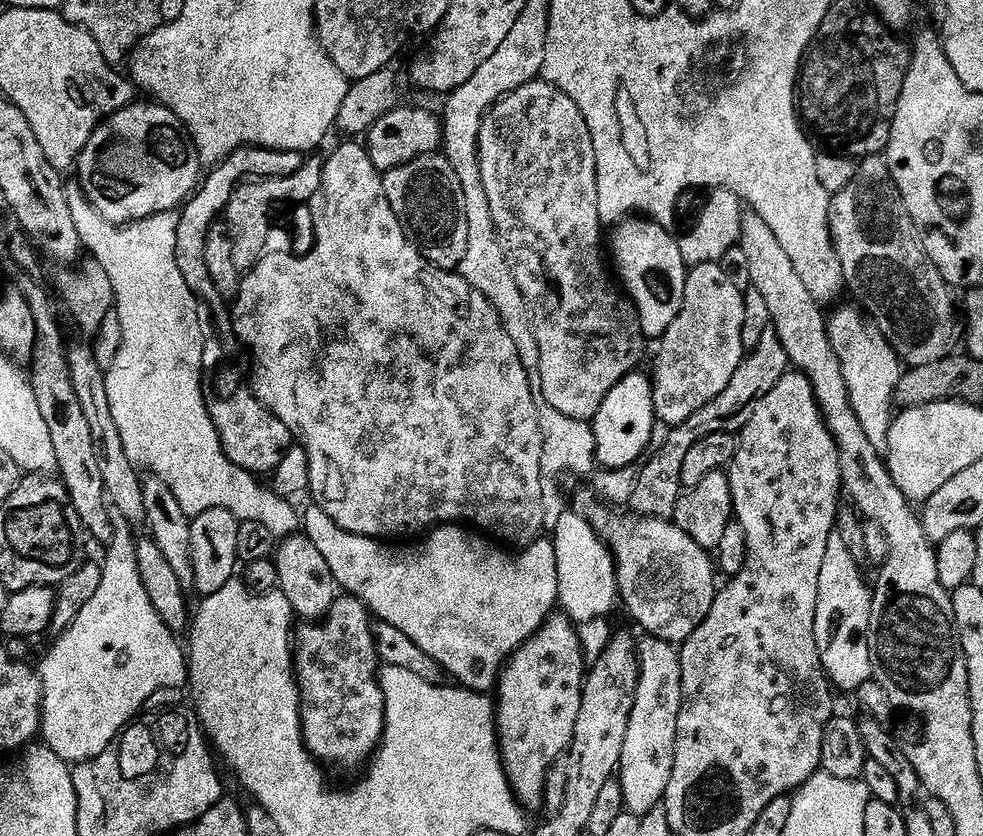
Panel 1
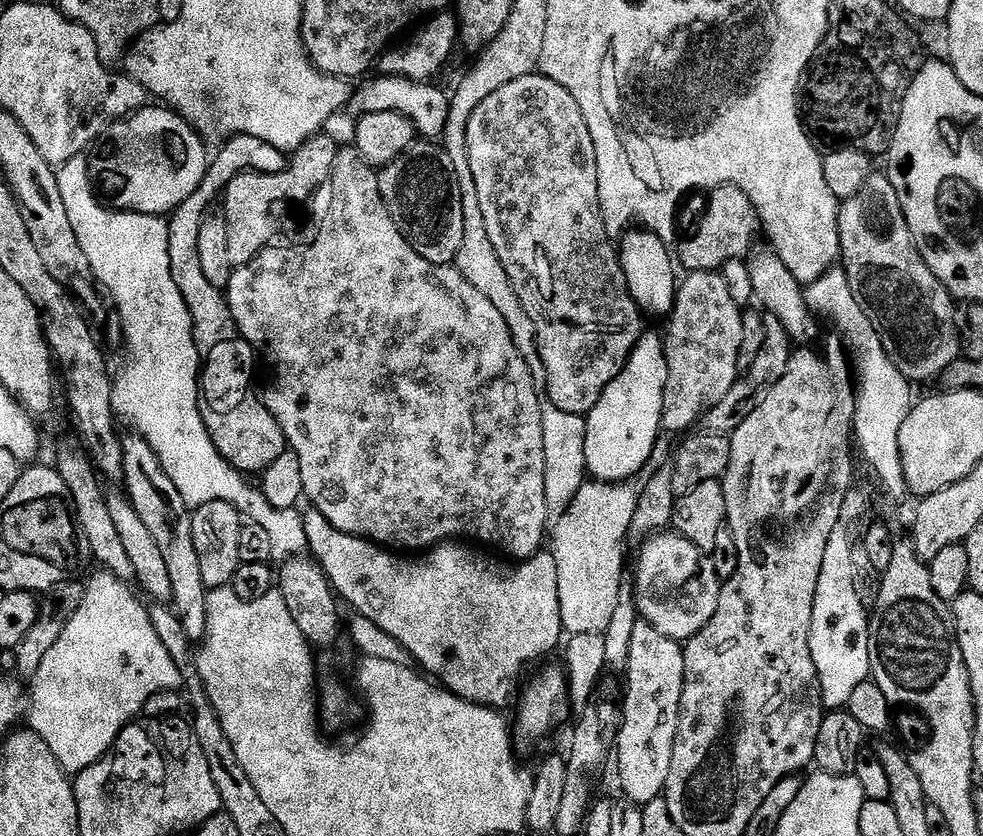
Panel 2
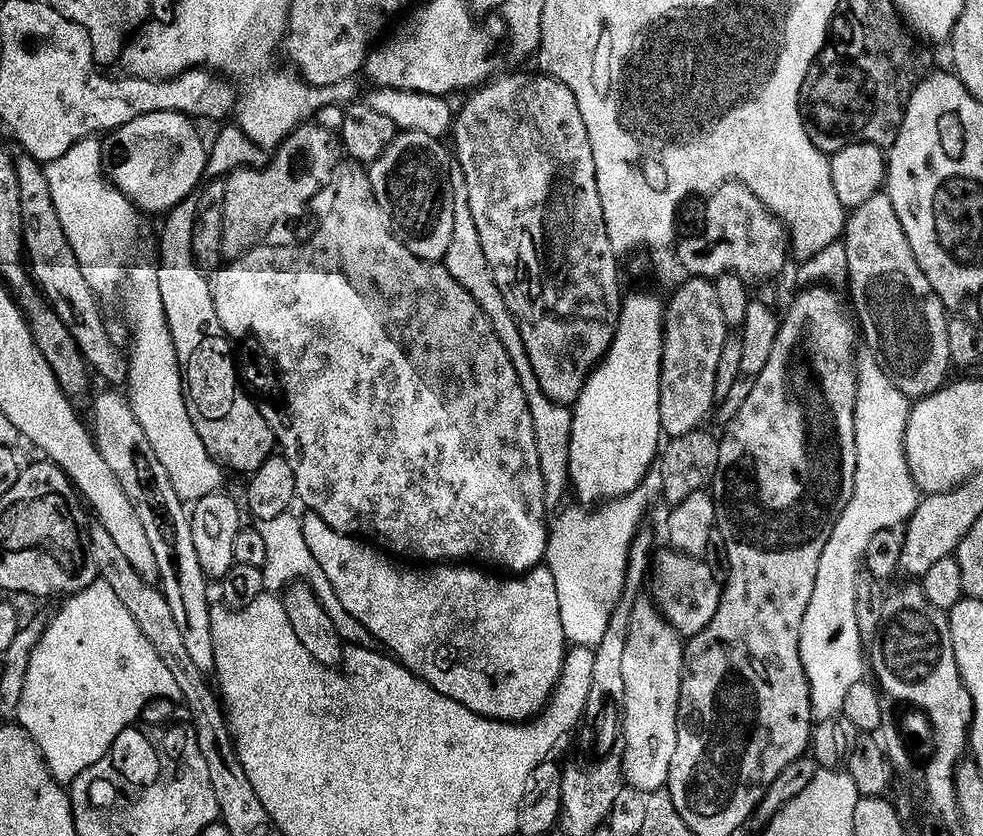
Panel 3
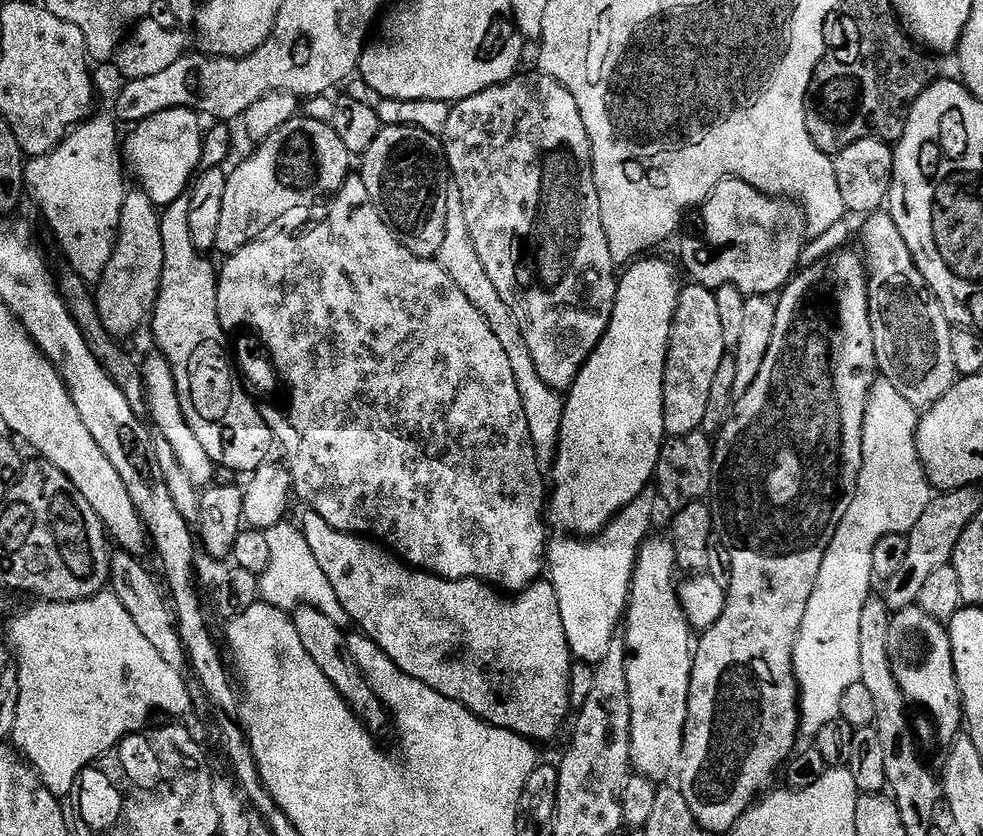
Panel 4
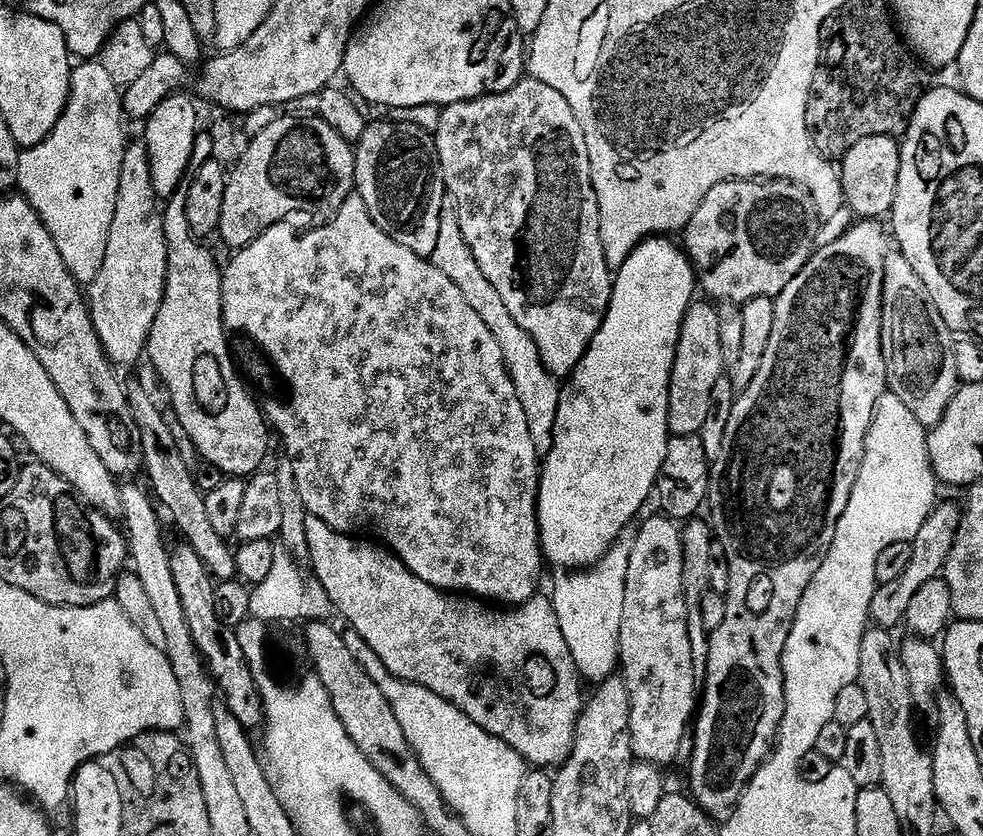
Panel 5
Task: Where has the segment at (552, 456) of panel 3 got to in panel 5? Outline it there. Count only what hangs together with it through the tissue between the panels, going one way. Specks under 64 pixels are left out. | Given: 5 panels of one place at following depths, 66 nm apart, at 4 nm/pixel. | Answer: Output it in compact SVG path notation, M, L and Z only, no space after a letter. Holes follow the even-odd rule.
M445 195L442 202L442 222L438 226L438 246L434 246L434 254L430 259L435 268L442 270L442 274L446 274L446 278L450 278L450 282L454 282L454 286L458 286L458 290L462 290L462 298L466 298L466 302L470 302L470 306L478 314L478 318L482 318L482 322L486 322L486 326L490 326L490 334L494 334L494 338L498 338L498 346L502 346L502 358L506 362L508 373L514 382L514 390L518 390L522 410L526 410L526 422L530 422L530 438L534 438L536 453L541 458L547 456L552 449L561 385L558 383L557 377L551 376L546 370L546 366L538 354L538 346L534 342L534 338L530 338L530 334L526 334L526 330L522 330L522 326L518 326L518 322L514 322L514 318L510 314L510 310L506 310L498 290L494 290L494 286L490 286L490 278L486 278L486 274L482 274L482 266L478 266L470 246L466 246L466 238L462 238L462 222L458 222L456 203L454 198L449 195Z

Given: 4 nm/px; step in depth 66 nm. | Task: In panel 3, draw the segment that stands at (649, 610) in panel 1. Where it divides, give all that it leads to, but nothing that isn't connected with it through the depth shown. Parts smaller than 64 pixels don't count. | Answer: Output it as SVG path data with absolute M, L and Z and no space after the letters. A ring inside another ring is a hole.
M675 550L667 551L661 551L655 557L654 571L650 576L650 596L660 613L668 619L668 625L681 637L691 638L714 622L714 614L718 614L720 605L722 584L715 580L710 566L703 559L685 556L683 552Z

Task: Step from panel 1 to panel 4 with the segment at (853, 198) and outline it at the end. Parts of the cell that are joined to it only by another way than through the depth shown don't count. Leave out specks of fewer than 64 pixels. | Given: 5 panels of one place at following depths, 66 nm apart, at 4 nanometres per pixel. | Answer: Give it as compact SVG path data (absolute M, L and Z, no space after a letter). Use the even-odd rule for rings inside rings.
M884 210L873 212L863 221L862 227L858 233L859 239L864 239L863 251L866 253L866 263L868 265L868 309L870 310L870 330L874 334L874 354L876 355L876 366L879 375L883 379L890 382L890 386L894 386L894 390L898 390L898 394L902 394L902 398L906 398L906 402L910 402L918 410L927 410L932 405L938 403L946 393L952 389L952 385L958 379L958 373L954 364L953 347L951 345L951 336L954 331L954 325L946 318L946 314L942 310L942 306L938 302L938 298L930 290L930 286L926 282L926 278L922 278L922 274L916 269L914 258L910 254L910 250L906 246L906 242L902 238L902 234L898 234L898 226L894 226L894 218Z

